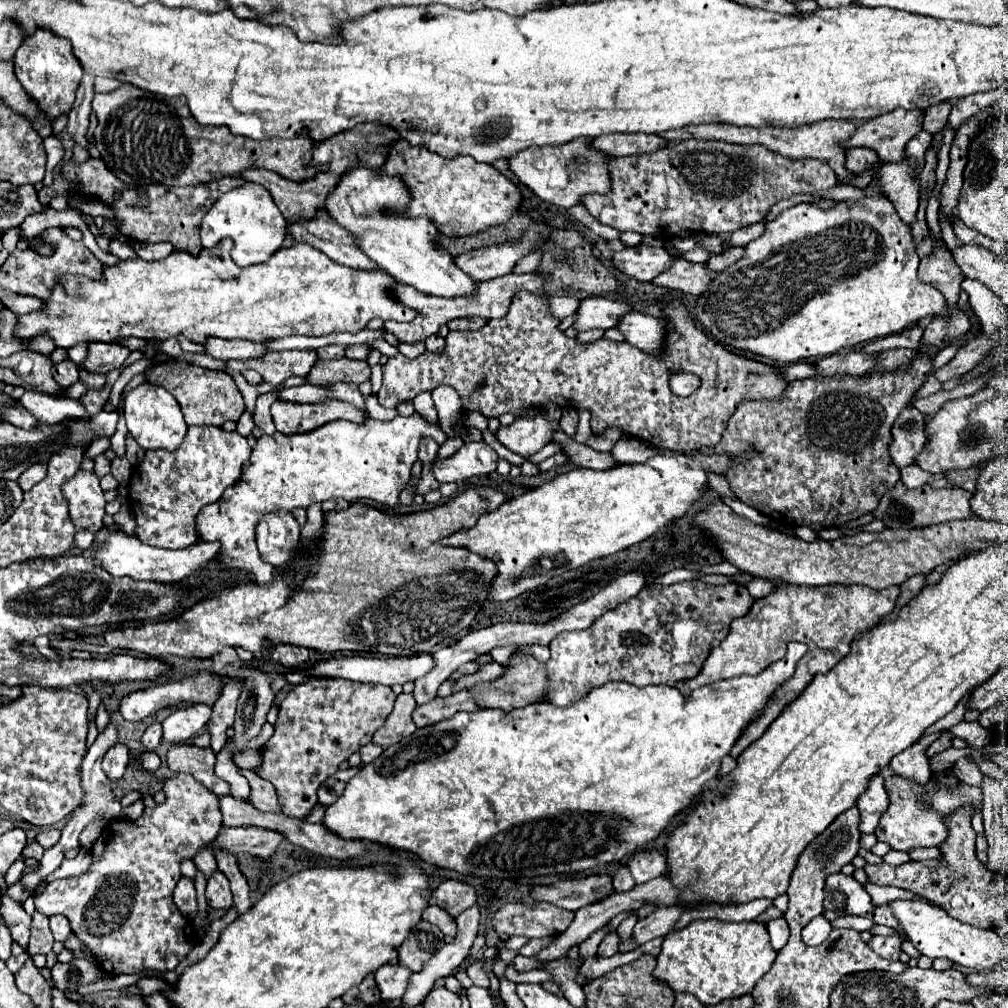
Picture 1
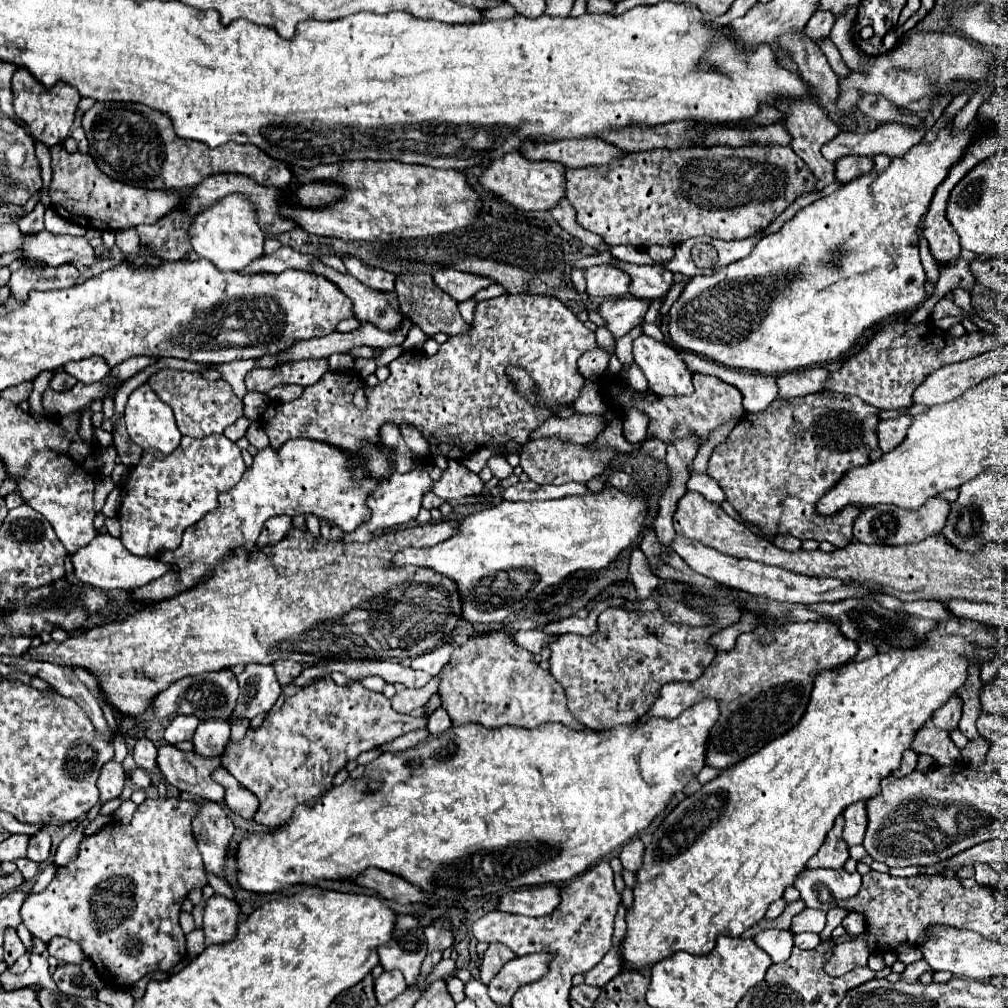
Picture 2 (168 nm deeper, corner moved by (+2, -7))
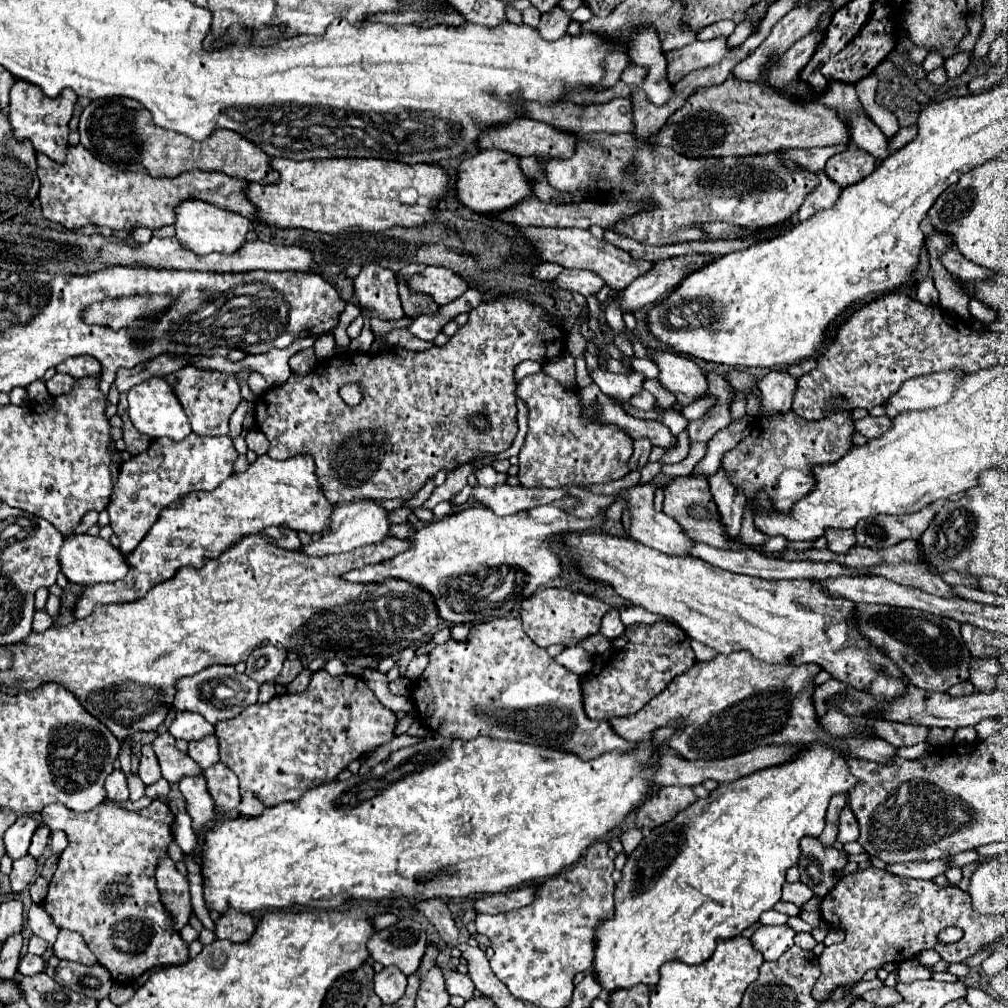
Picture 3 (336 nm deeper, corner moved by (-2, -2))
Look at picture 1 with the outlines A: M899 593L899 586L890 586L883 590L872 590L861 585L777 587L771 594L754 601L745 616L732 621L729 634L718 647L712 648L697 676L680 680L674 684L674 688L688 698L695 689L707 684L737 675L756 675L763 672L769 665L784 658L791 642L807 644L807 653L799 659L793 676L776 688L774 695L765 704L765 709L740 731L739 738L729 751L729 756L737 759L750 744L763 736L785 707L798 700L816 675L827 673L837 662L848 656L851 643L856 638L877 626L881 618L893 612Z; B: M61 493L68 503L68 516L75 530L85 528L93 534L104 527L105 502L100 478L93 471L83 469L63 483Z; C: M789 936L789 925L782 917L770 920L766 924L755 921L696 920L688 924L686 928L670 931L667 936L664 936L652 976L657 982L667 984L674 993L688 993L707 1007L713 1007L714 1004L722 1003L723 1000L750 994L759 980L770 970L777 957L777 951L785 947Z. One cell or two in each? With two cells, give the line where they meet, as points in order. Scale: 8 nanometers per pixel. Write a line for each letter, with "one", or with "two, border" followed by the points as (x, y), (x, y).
A: one
B: one
C: two, border (764, 924), (769, 941), (776, 951)

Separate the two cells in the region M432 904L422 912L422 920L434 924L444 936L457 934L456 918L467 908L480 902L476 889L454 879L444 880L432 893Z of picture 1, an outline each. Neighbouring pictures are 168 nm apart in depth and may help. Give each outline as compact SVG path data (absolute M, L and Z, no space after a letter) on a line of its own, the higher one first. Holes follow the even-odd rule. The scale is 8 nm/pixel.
M449 879L441 882L441 885L432 893L431 902L446 910L451 918L456 919L464 910L479 903L480 898L473 886Z
M433 903L423 910L422 920L437 926L444 933L444 936L454 937L457 934L456 919L451 918L446 910Z

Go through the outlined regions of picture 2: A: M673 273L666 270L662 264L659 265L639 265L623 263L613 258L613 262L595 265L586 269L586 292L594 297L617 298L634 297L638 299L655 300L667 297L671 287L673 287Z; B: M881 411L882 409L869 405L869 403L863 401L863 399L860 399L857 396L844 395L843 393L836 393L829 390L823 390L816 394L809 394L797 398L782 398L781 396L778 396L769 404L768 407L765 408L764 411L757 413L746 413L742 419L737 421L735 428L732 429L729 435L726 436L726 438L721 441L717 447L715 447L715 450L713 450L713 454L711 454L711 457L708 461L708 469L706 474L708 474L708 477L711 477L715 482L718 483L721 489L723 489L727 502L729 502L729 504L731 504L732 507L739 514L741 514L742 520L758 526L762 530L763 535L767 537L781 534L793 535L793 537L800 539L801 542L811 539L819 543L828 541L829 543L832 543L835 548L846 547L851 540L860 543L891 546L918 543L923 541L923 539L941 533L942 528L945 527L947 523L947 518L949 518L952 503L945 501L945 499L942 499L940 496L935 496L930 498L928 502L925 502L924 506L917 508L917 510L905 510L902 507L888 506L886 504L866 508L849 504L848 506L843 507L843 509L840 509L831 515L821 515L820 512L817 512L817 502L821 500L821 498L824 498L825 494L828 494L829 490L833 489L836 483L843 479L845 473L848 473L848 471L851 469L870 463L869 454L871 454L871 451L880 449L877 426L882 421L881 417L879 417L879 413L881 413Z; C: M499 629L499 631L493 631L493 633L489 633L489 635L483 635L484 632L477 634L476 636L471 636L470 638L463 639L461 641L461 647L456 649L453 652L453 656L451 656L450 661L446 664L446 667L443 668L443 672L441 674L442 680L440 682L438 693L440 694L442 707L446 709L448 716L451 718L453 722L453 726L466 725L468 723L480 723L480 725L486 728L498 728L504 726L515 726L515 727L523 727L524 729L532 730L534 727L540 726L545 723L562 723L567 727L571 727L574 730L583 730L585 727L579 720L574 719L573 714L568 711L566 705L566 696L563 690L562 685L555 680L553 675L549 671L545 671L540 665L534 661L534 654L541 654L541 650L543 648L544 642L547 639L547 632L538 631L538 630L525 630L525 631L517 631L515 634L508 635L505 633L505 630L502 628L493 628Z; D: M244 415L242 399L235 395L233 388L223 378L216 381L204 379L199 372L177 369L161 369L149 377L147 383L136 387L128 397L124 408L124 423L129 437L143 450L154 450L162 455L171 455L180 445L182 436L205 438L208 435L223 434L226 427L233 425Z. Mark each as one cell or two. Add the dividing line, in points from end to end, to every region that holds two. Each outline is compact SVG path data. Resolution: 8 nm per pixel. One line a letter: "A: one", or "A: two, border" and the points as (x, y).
A: two, border (611, 262), (620, 266), (629, 275), (629, 295)
B: two, border (864, 508), (852, 524), (851, 533), (854, 539)
C: two, border (512, 635), (511, 639), (515, 644), (529, 650), (533, 654)
D: two, border (147, 383), (170, 408), (176, 422), (176, 427), (182, 435)

